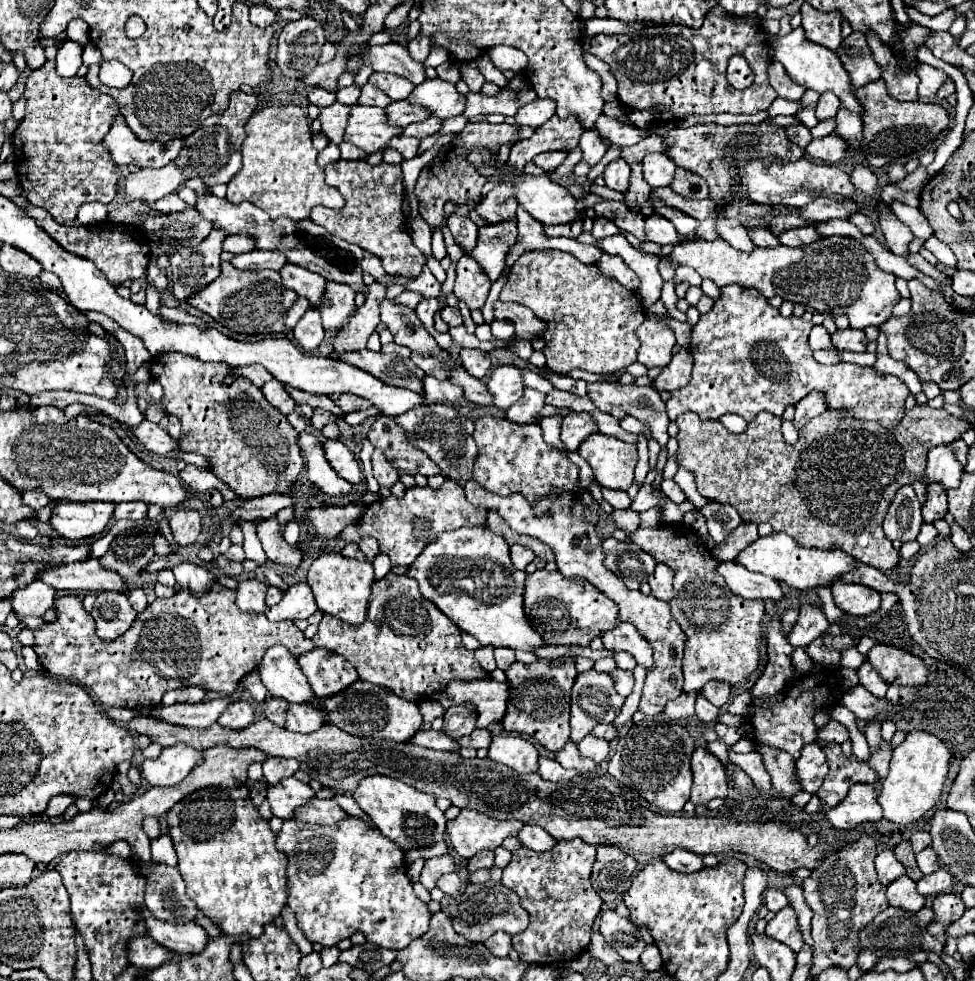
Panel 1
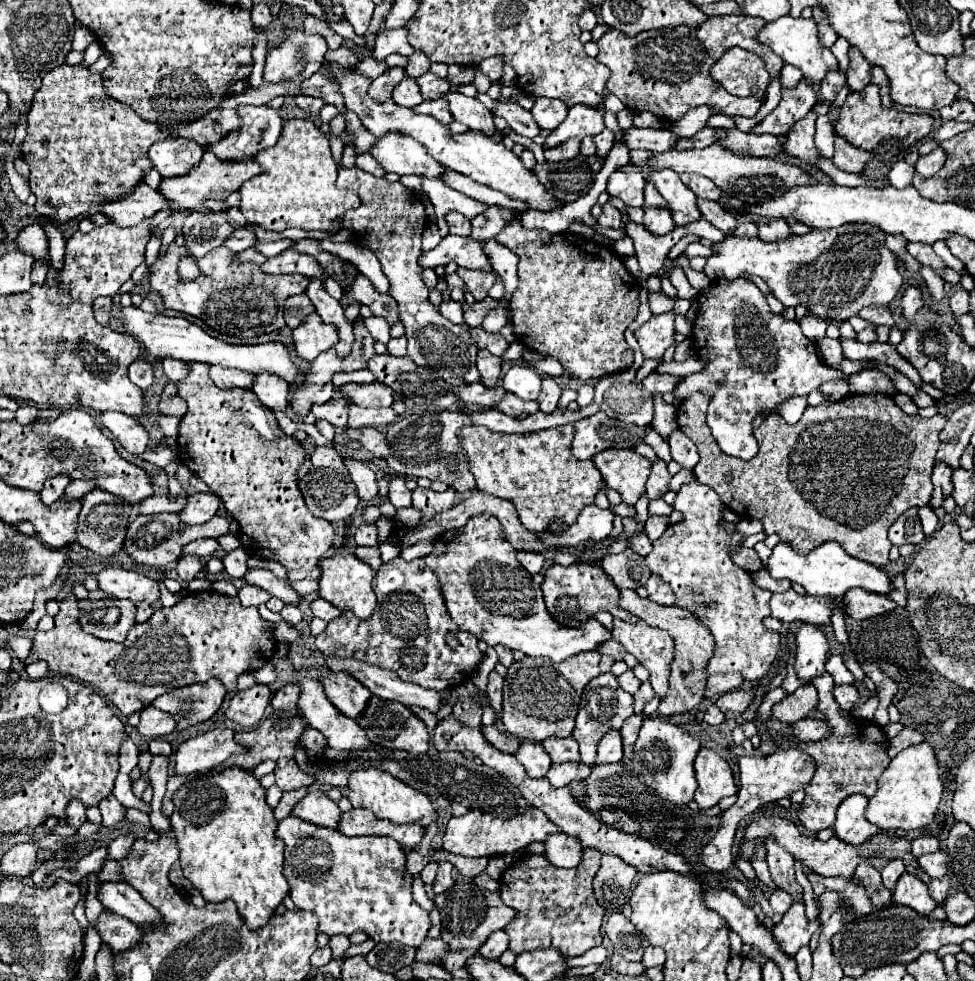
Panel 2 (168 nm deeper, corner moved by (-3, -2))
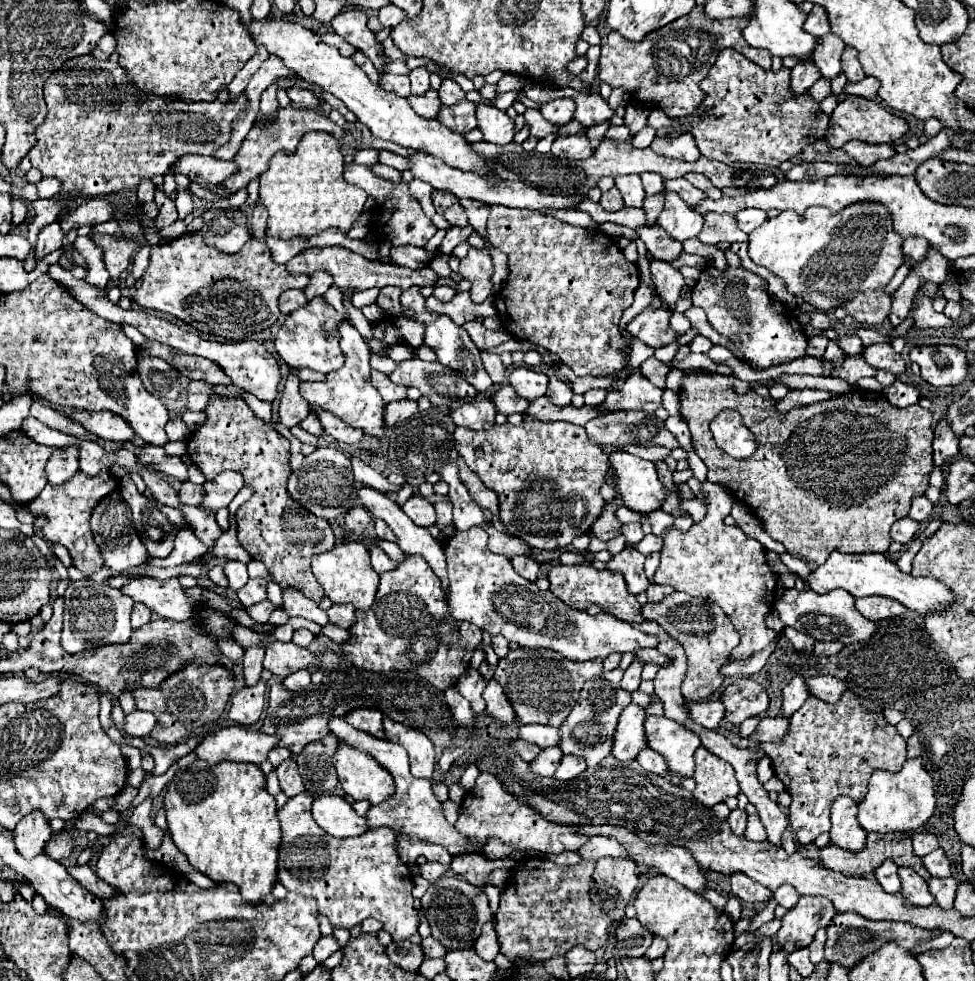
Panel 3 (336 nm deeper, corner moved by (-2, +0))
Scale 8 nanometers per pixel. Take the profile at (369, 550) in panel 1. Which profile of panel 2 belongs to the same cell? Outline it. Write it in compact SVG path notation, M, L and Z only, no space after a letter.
M361 524L355 532L355 542L359 546L377 546L377 528L373 524Z

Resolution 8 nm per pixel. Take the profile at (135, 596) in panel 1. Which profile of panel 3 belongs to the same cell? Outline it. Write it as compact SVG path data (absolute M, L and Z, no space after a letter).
M136 602L134 608L132 608L132 628L140 628L144 624L148 624L152 618L152 612L150 608L146 608L146 604L140 604Z

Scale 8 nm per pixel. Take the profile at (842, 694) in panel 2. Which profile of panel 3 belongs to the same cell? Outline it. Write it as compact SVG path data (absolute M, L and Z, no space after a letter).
M812 676L812 678L806 678L806 684L808 684L808 690L810 694L818 696L820 700L824 702L838 702L842 698L842 692L846 692L846 686L840 678L834 678L834 676Z

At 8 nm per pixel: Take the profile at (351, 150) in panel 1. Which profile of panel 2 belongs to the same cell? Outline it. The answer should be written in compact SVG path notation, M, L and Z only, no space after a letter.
M359 154L357 156L357 166L365 172L371 172L373 176L379 176L379 178L385 176L385 170L379 166L379 162L371 154Z

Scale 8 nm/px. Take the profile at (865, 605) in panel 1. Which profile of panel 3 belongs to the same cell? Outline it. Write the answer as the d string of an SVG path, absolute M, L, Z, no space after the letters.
M874 596L874 598L856 598L856 608L866 616L868 620L884 620L884 618L896 618L904 614L904 606L896 600Z

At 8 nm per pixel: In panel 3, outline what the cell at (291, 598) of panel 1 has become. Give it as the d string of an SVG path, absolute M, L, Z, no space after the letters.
M332 604L326 610L330 622L336 624L336 626L340 626L340 628L350 628L354 624L354 620L356 620L354 612L356 612L356 608L350 606L350 604Z

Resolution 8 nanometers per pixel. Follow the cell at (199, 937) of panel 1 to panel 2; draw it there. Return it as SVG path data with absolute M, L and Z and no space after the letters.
M101 882L97 888L97 898L107 910L129 918L139 926L161 926L159 912L153 910L153 906L147 904L141 894L125 882Z

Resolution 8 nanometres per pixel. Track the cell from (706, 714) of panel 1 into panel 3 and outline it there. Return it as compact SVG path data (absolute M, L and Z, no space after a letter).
M706 700L706 702L696 702L686 706L690 716L704 728L716 730L724 718L724 704L720 700Z

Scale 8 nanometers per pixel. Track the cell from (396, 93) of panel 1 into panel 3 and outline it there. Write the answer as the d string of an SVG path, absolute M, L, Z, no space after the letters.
M430 88L422 96L408 96L406 100L414 108L414 112L418 112L420 116L424 116L424 118L436 118L438 108L440 108L440 100L438 100L438 94L436 94L434 88Z

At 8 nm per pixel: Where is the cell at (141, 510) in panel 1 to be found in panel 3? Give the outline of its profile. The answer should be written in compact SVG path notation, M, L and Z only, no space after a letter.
M182 482L180 490L178 490L178 500L182 506L198 506L202 502L202 486L192 484L192 482Z

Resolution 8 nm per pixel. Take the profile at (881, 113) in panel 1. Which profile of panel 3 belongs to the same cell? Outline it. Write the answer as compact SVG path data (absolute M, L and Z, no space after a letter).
M848 96L842 102L838 102L836 110L830 116L826 142L830 144L830 148L842 148L848 140L862 140L868 144L884 144L884 142L894 144L900 138L904 138L908 134L908 130L910 130L910 126L904 118L888 112L878 102L858 98L858 96Z

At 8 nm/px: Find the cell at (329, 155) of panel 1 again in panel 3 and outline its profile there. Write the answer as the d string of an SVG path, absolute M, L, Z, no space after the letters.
M366 148L366 150L358 152L358 154L354 154L354 162L364 164L364 166L372 166L372 164L378 162L378 152L372 150L372 148Z

